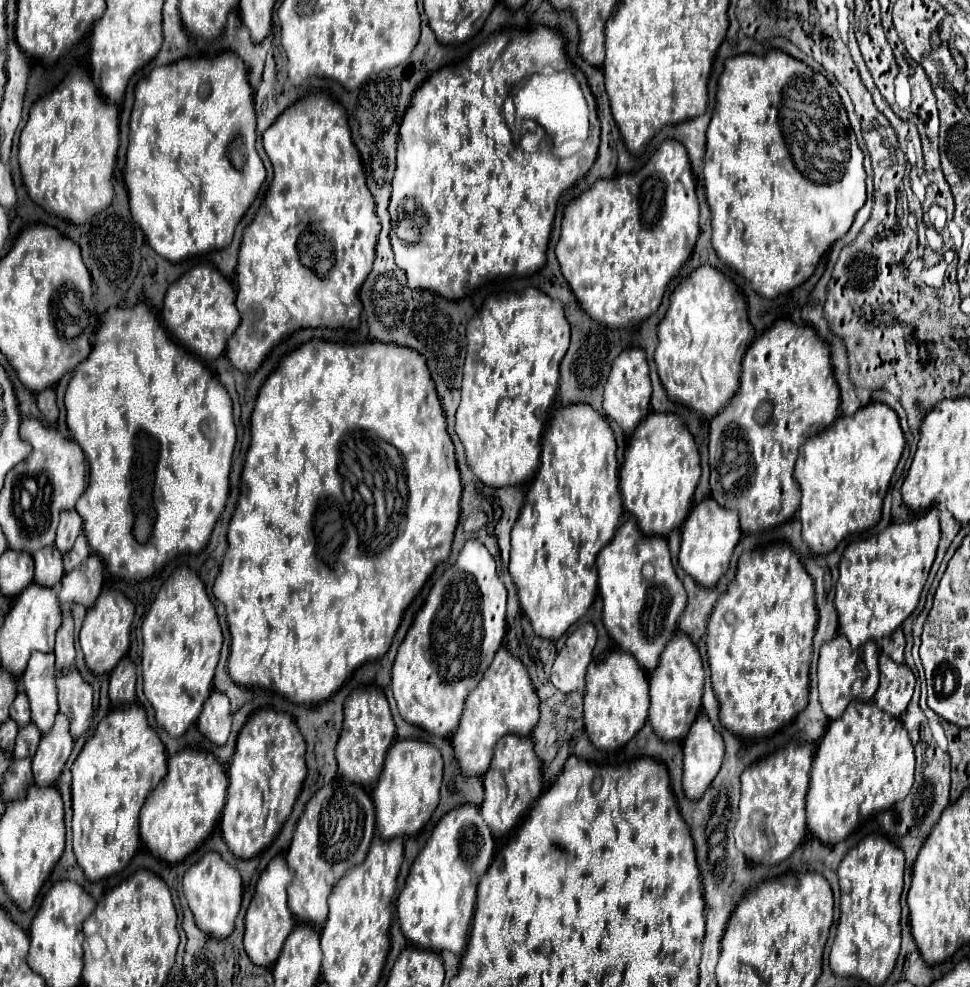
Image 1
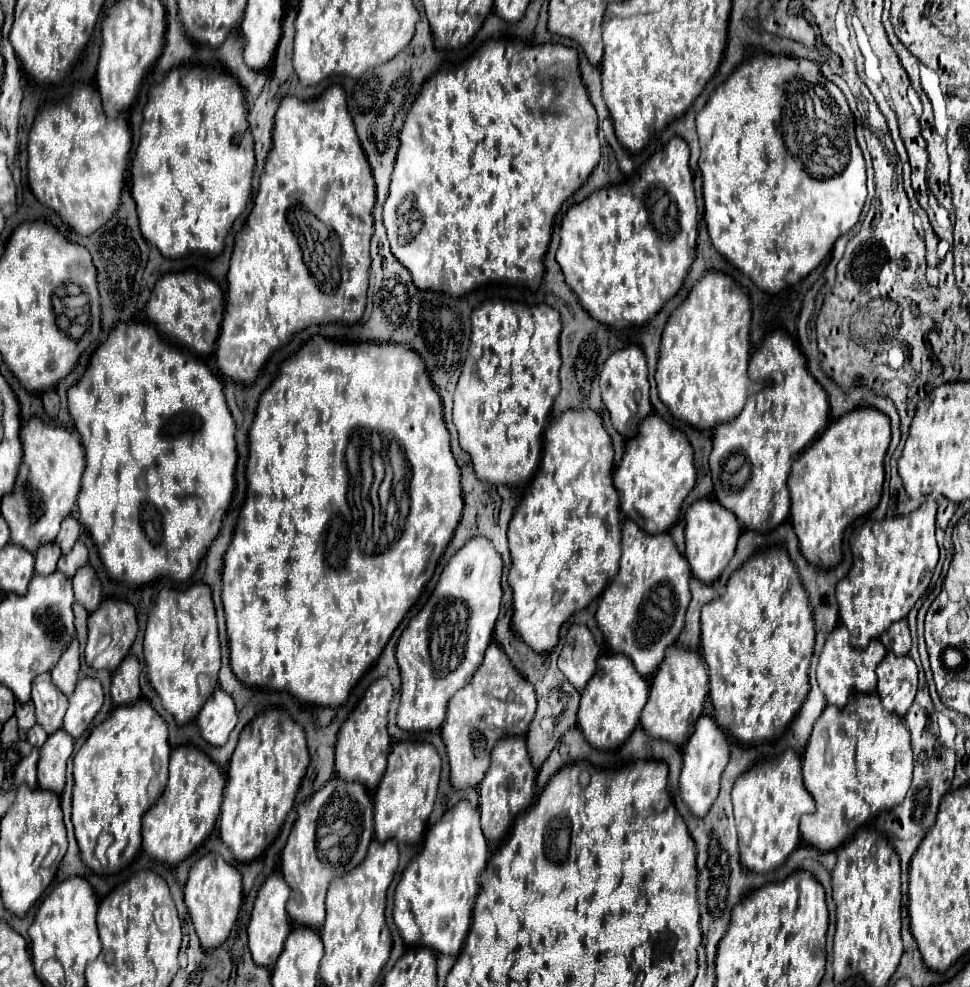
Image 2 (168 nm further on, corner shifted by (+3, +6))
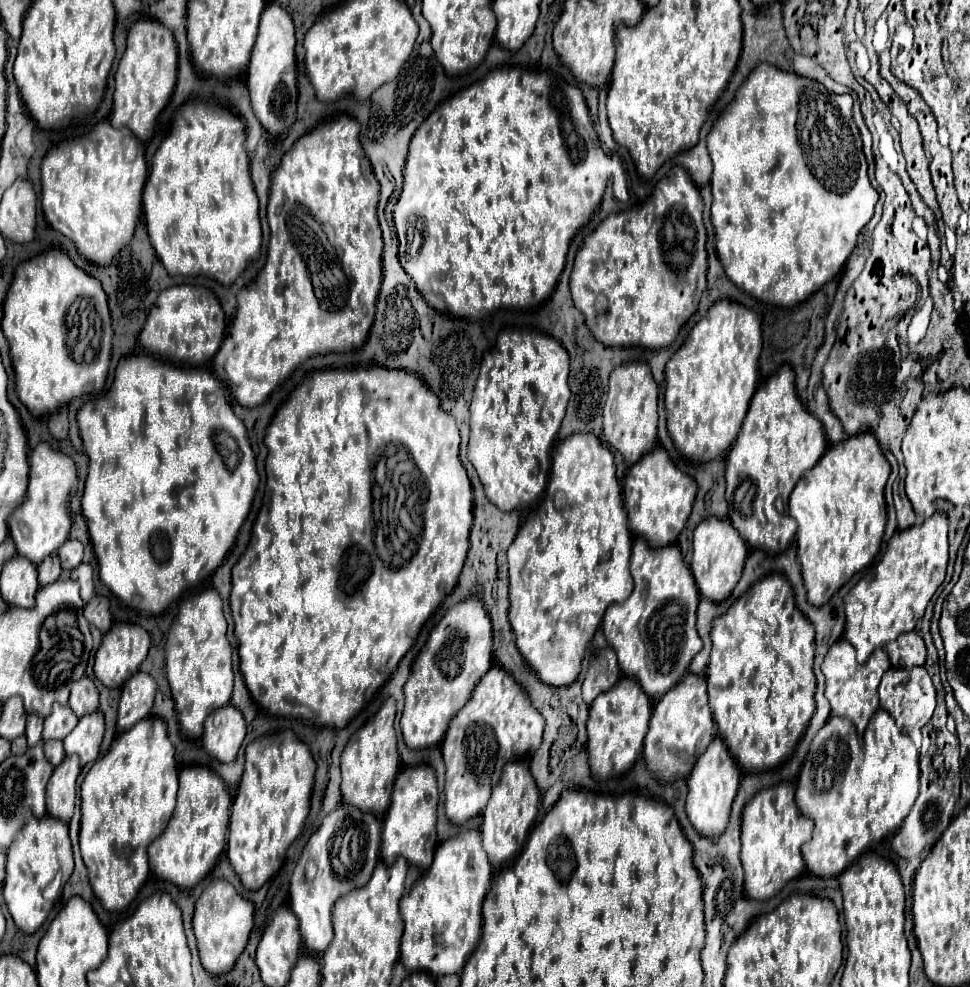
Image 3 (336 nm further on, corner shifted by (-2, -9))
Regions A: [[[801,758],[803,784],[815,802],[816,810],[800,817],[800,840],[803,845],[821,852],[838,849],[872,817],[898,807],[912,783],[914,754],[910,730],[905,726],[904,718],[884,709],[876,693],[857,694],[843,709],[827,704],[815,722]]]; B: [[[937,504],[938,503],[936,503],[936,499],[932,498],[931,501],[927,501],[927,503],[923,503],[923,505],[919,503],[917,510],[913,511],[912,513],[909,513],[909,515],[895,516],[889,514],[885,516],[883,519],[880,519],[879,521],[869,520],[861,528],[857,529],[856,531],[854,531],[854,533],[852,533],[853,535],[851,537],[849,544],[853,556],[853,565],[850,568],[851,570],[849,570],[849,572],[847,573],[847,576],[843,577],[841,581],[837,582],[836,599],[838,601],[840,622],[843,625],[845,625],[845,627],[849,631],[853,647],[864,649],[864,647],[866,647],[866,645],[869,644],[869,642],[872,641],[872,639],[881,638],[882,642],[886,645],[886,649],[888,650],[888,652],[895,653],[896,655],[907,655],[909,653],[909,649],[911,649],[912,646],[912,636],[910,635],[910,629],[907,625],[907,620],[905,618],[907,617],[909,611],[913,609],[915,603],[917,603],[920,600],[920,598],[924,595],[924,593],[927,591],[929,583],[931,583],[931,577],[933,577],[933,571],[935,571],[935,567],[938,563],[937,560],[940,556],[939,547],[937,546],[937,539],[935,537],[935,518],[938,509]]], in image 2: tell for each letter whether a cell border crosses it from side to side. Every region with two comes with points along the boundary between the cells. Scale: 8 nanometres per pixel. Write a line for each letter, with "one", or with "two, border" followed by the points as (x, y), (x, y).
A: one
B: two, border (904, 618), (895, 622), (881, 637)

